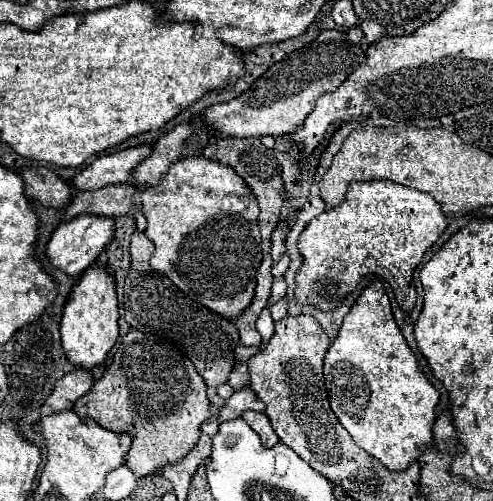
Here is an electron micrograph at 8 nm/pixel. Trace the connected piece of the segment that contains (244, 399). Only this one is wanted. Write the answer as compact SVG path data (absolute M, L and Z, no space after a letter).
M243 387L239 391L235 391L229 399L227 405L219 411L219 419L221 421L229 421L229 419L237 419L243 415L243 411L265 411L265 403L251 391L251 387Z

